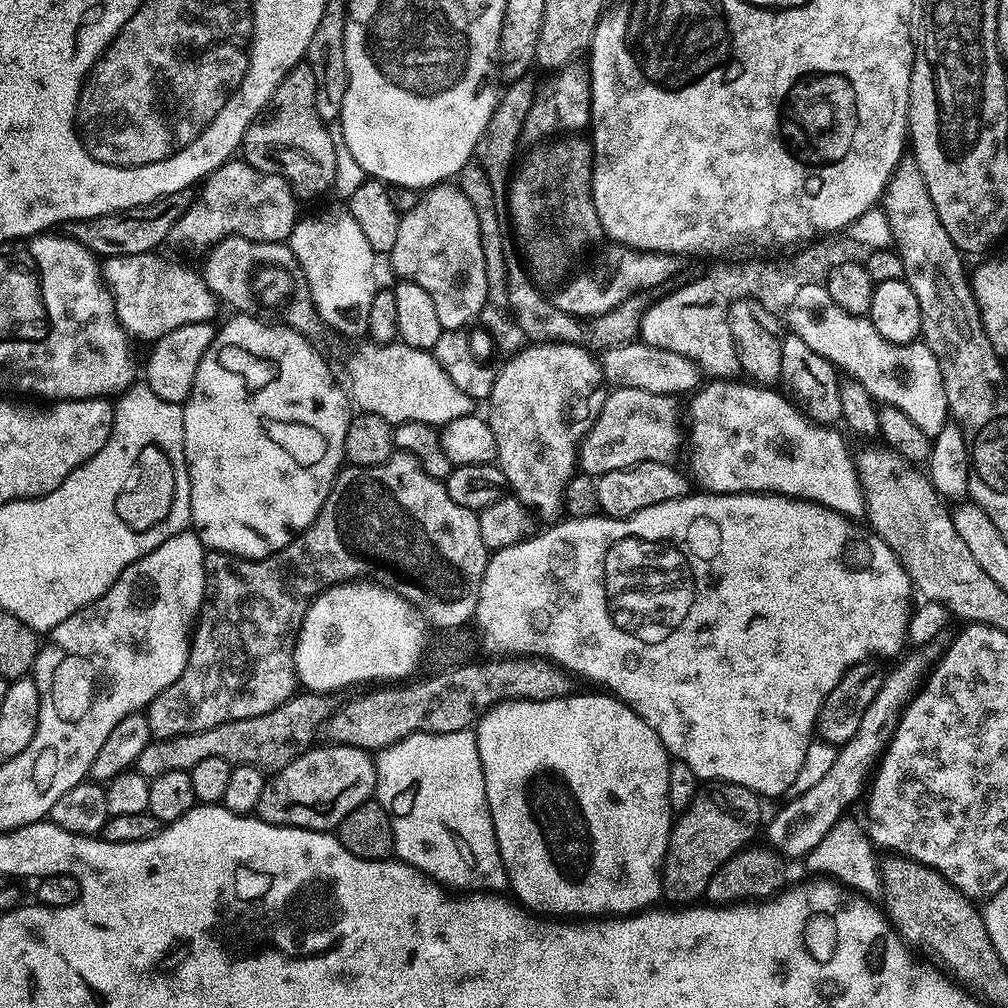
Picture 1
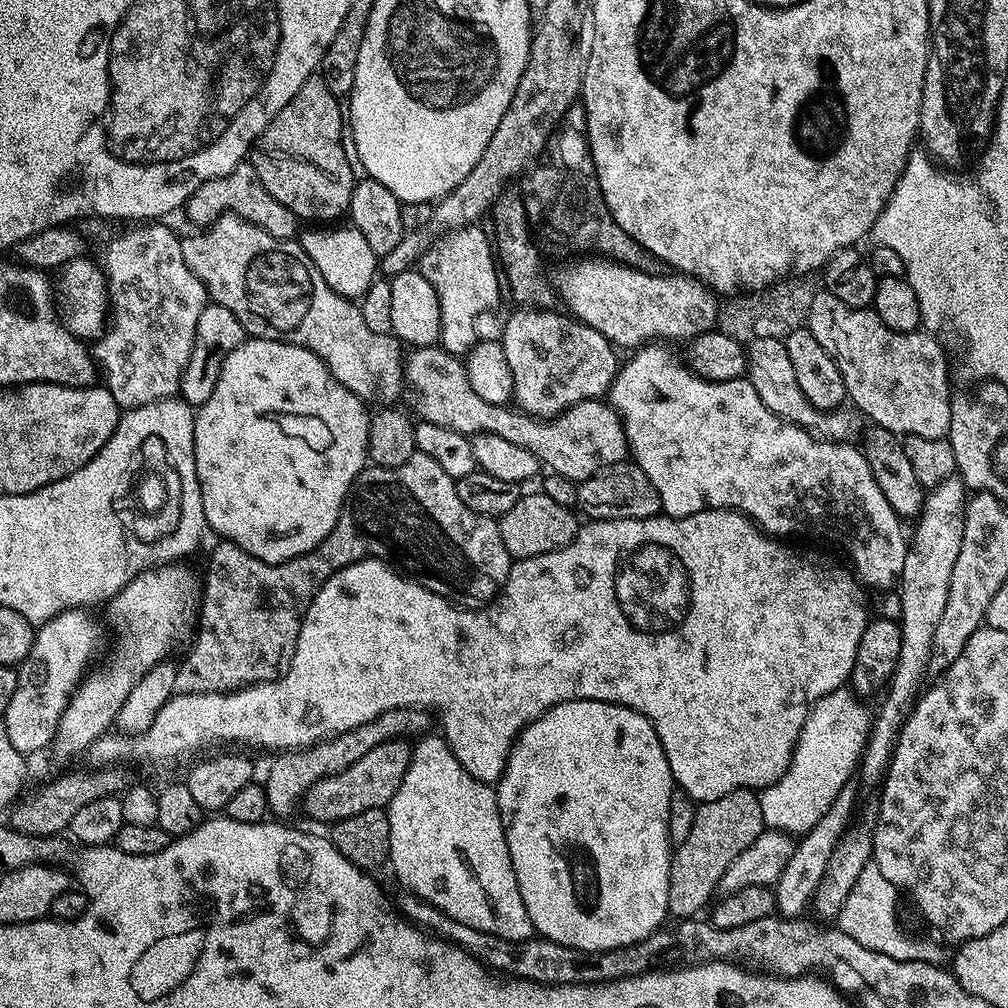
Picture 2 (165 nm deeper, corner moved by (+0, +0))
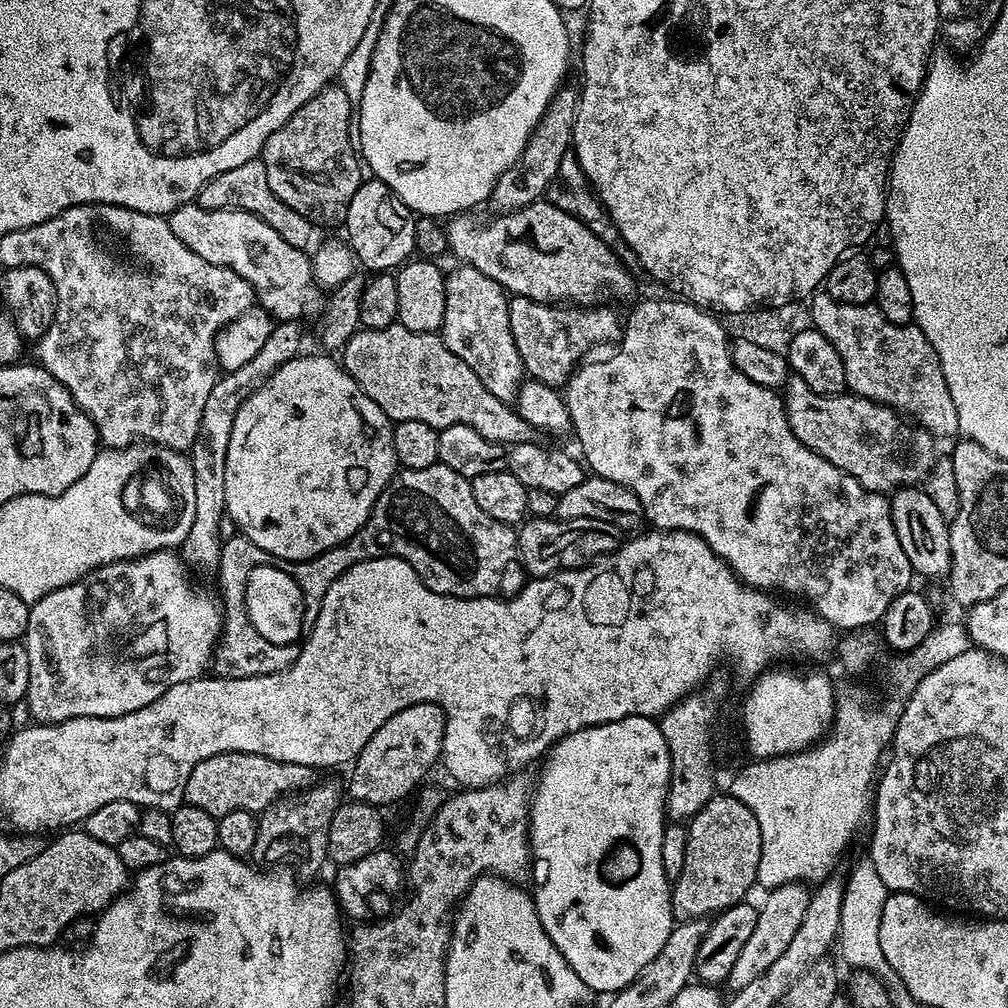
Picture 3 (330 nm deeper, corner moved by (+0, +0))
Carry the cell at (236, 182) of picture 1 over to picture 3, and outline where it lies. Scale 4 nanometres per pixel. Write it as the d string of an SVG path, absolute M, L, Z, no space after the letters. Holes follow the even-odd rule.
M257 158L250 162L242 162L242 166L234 166L234 170L226 170L226 174L218 174L196 195L195 203L200 204L206 210L226 210L227 208L237 208L243 212L254 214L266 222L266 226L271 226L281 238L286 238L290 246L307 249L308 243L312 240L314 225L298 210L286 206L274 190L270 190L270 178L266 178L266 166L263 159Z

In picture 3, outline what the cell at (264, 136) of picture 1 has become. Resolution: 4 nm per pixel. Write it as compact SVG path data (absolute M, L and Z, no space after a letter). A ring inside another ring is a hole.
M329 86L314 94L264 143L262 159L270 190L314 226L343 225L350 198L362 183L362 160L354 147L354 100L344 88Z

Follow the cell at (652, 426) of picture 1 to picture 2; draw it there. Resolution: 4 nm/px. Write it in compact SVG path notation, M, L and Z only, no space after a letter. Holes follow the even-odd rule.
M439 346L413 348L407 353L404 361L404 387L406 400L408 396L407 407L420 420L434 422L434 426L446 426L446 430L458 430L469 438L475 436L477 432L498 434L498 438L506 438L506 442L514 442L514 446L522 446L522 450L533 452L549 473L557 472L562 474L562 478L579 482L597 476L605 468L625 463L630 456L628 440L624 437L624 422L611 403L603 399L584 400L581 404L567 408L562 415L551 418L537 418L512 406L491 404L474 392L474 386L470 386L470 378L466 378L463 359L452 356Z

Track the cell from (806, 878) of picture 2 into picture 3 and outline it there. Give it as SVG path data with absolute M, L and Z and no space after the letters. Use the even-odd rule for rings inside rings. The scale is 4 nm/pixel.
M790 882L782 887L771 889L765 896L767 898L764 904L759 905L759 918L757 925L754 926L754 932L745 946L742 946L742 951L738 954L738 959L734 962L728 975L726 986L730 988L731 993L742 990L753 979L758 978L758 975L762 974L786 950L787 946L790 946L795 931L802 926L803 915L806 914L806 907L809 906L811 891L803 883Z

